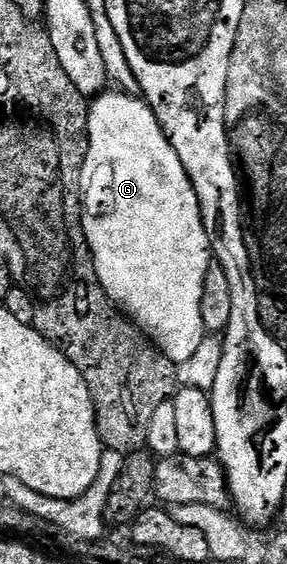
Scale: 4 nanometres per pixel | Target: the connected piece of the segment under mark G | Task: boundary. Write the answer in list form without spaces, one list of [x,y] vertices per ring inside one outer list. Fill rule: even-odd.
[[[104,92],[104,93],[102,93],[102,94],[100,94],[100,95],[99,95],[99,96],[98,96],[98,97],[95,97],[95,98],[94,98],[94,99],[93,99],[93,101],[91,101],[91,102],[90,102],[90,103],[89,103],[89,106],[88,106],[88,109],[89,109],[89,112],[90,112],[90,115],[89,115],[89,116],[88,116],[88,140],[89,140],[89,141],[90,141],[90,147],[89,147],[89,148],[88,148],[88,152],[87,152],[87,153],[86,153],[86,159],[85,159],[85,160],[84,160],[84,168],[83,168],[83,169],[82,169],[82,212],[83,212],[83,215],[82,215],[82,227],[83,227],[83,228],[84,228],[84,232],[85,232],[85,233],[86,233],[86,242],[87,242],[87,243],[88,243],[88,245],[90,245],[90,255],[92,255],[92,256],[93,256],[93,257],[94,257],[94,270],[95,270],[95,271],[96,271],[96,273],[97,273],[97,274],[98,274],[98,282],[99,282],[99,283],[100,283],[100,285],[102,285],[102,286],[103,286],[103,288],[104,288],[104,289],[106,289],[106,295],[108,295],[108,296],[109,296],[109,297],[110,297],[110,301],[111,301],[111,302],[113,302],[113,303],[114,303],[114,305],[115,305],[115,306],[117,306],[117,307],[119,307],[119,308],[121,308],[121,309],[122,309],[122,310],[123,310],[123,311],[124,311],[124,313],[125,313],[125,315],[126,315],[126,317],[127,317],[127,318],[129,318],[129,319],[130,319],[130,321],[131,321],[131,322],[133,322],[133,323],[134,323],[134,325],[135,325],[135,326],[137,326],[137,327],[138,327],[138,329],[139,329],[139,330],[141,330],[141,331],[142,331],[142,333],[143,333],[143,334],[145,334],[145,335],[146,335],[146,337],[147,337],[147,338],[149,338],[149,339],[150,339],[150,341],[151,341],[151,342],[153,342],[153,343],[154,343],[154,345],[155,345],[155,346],[157,346],[157,348],[158,348],[158,350],[159,350],[159,351],[160,351],[160,352],[161,352],[161,353],[162,353],[162,354],[163,354],[163,355],[164,355],[164,356],[168,356],[168,360],[169,360],[169,361],[170,361],[170,362],[173,362],[173,363],[175,363],[175,364],[177,364],[177,363],[180,363],[180,362],[184,362],[184,361],[186,361],[186,360],[188,360],[188,358],[189,358],[189,357],[190,357],[190,356],[193,356],[193,355],[195,355],[195,353],[196,353],[196,348],[199,348],[199,347],[200,347],[200,344],[201,344],[201,342],[202,342],[202,340],[203,340],[203,339],[204,339],[204,332],[202,332],[202,329],[204,329],[204,323],[203,323],[203,321],[202,321],[202,313],[201,313],[201,312],[200,312],[200,300],[201,300],[201,299],[202,299],[202,297],[203,297],[203,296],[204,296],[204,280],[205,280],[205,279],[206,279],[206,273],[207,273],[207,272],[208,272],[208,268],[209,268],[209,267],[210,267],[210,265],[212,265],[212,251],[211,251],[211,248],[210,248],[210,241],[209,241],[209,240],[208,240],[208,236],[207,236],[207,235],[206,235],[206,233],[205,233],[205,232],[204,232],[204,228],[203,228],[203,227],[202,227],[202,223],[201,223],[201,221],[199,221],[199,219],[198,219],[198,218],[197,218],[197,217],[194,217],[194,216],[198,216],[198,215],[200,215],[200,204],[199,204],[199,203],[198,203],[198,197],[197,197],[197,196],[196,196],[196,192],[195,192],[195,191],[194,191],[194,189],[193,189],[193,188],[192,188],[192,184],[191,184],[191,183],[190,183],[190,181],[189,181],[189,180],[188,180],[188,172],[184,172],[184,164],[180,164],[180,156],[176,156],[176,152],[175,152],[175,151],[174,151],[174,149],[173,149],[173,148],[172,148],[172,144],[171,144],[171,143],[170,143],[170,141],[168,141],[168,139],[167,139],[167,138],[166,138],[166,134],[165,134],[165,133],[164,133],[164,132],[163,132],[163,130],[162,130],[162,126],[161,126],[161,125],[160,125],[160,124],[159,124],[159,123],[158,123],[158,121],[157,121],[157,120],[156,120],[156,116],[155,116],[155,115],[154,115],[154,114],[153,114],[153,112],[152,112],[152,111],[151,111],[151,110],[150,110],[150,107],[149,107],[149,106],[147,106],[147,105],[146,105],[146,103],[145,103],[145,101],[143,101],[143,99],[142,99],[142,98],[141,98],[141,97],[138,97],[138,96],[135,96],[135,98],[133,98],[133,96],[132,96],[132,95],[130,95],[130,94],[110,94],[110,93],[111,93],[111,92]],[[166,214],[192,214],[192,216],[193,216],[193,217],[194,217],[194,218],[174,218],[174,219],[172,219],[172,220],[171,220],[171,222],[170,222],[170,223],[168,223],[168,224],[167,224],[167,226],[166,226]]]

